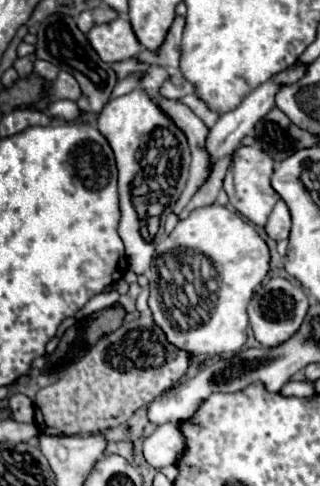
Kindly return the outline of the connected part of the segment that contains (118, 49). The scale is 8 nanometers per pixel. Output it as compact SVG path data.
M117 18L109 24L93 26L87 32L87 38L97 56L109 64L129 60L141 52L141 44L135 38L129 20L123 18Z

